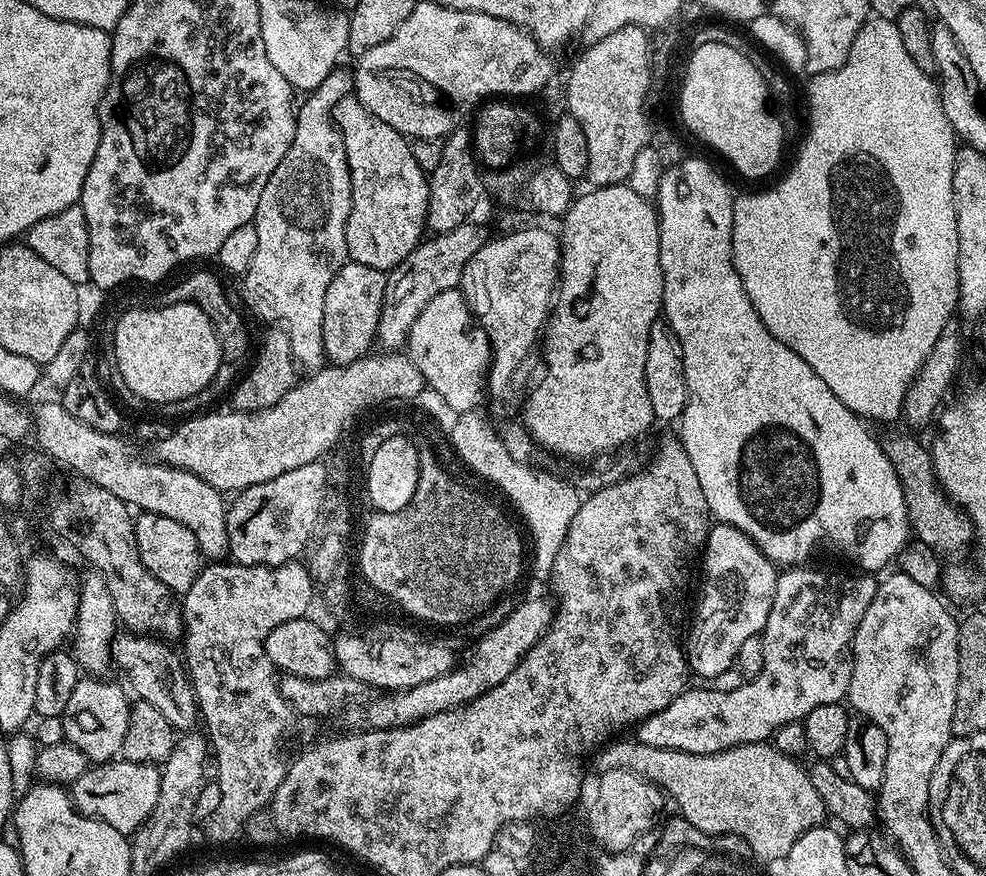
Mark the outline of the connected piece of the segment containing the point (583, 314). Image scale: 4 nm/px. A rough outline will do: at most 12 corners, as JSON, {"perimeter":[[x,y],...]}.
{"perimeter":[[592,186],[559,233],[522,423],[572,460],[654,424],[660,218]]}

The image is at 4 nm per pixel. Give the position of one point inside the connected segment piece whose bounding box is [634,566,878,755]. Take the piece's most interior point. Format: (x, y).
(806, 644)

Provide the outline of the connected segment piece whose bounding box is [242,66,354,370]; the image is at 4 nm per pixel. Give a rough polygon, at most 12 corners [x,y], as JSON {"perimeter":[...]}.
{"perimeter":[[337,66],[303,97],[256,219],[243,307],[324,367],[352,187]]}

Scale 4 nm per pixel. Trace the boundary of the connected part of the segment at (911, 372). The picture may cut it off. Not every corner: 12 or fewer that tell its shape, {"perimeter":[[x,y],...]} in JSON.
{"perimeter":[[898,26],[737,195],[766,330],[896,419],[958,294],[956,131]]}

